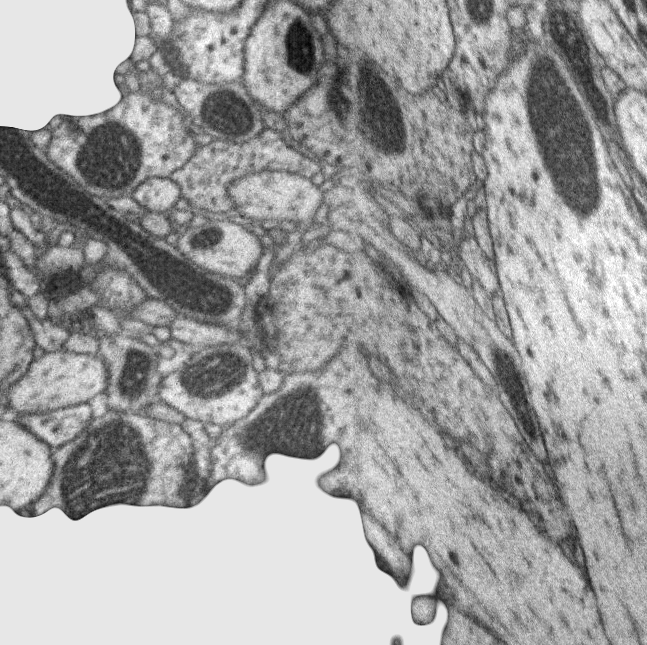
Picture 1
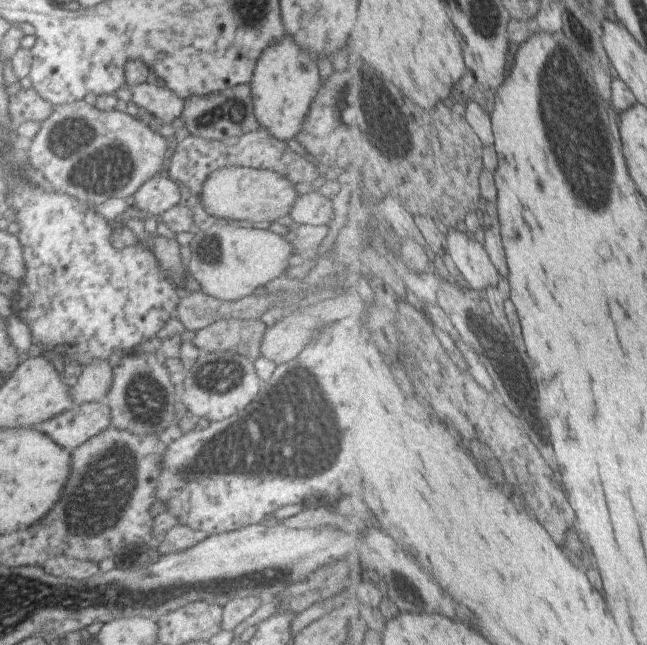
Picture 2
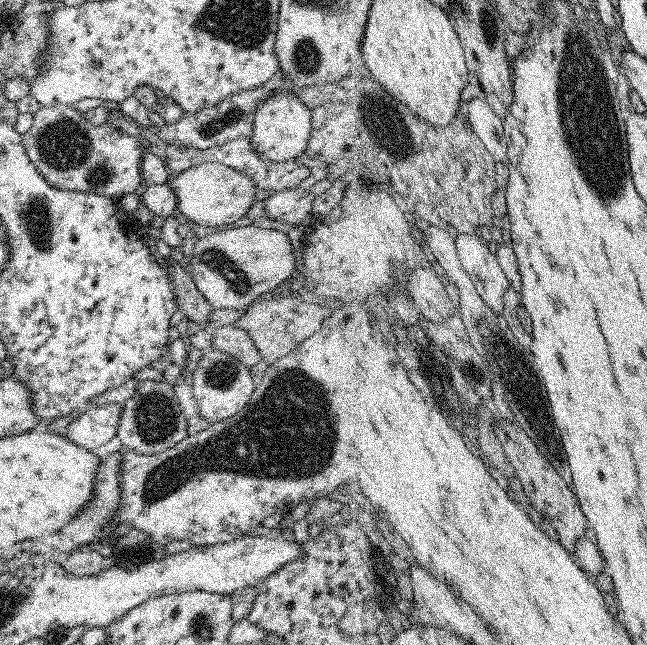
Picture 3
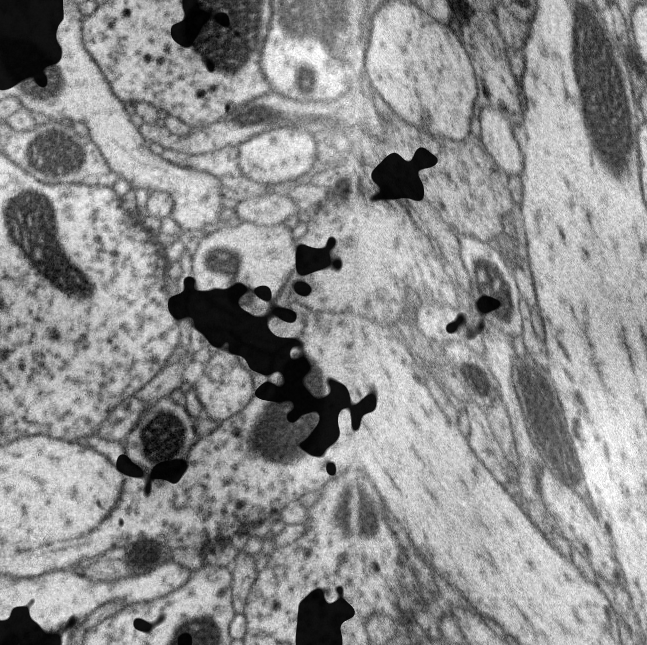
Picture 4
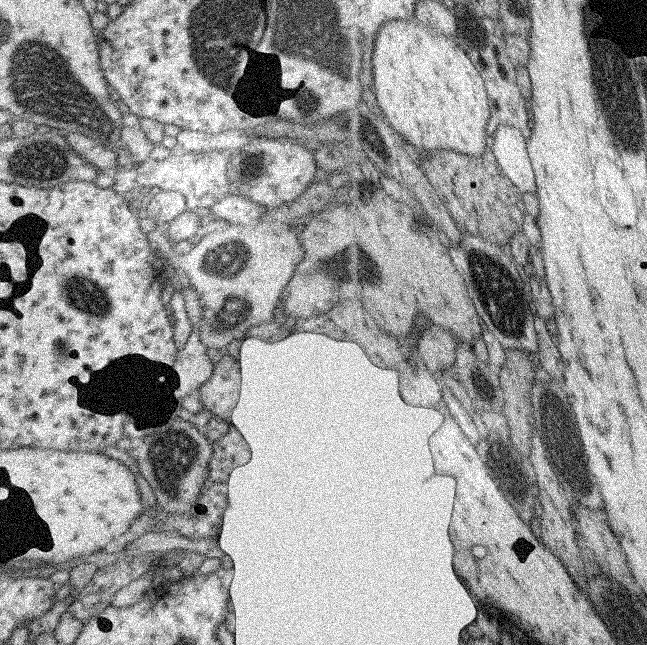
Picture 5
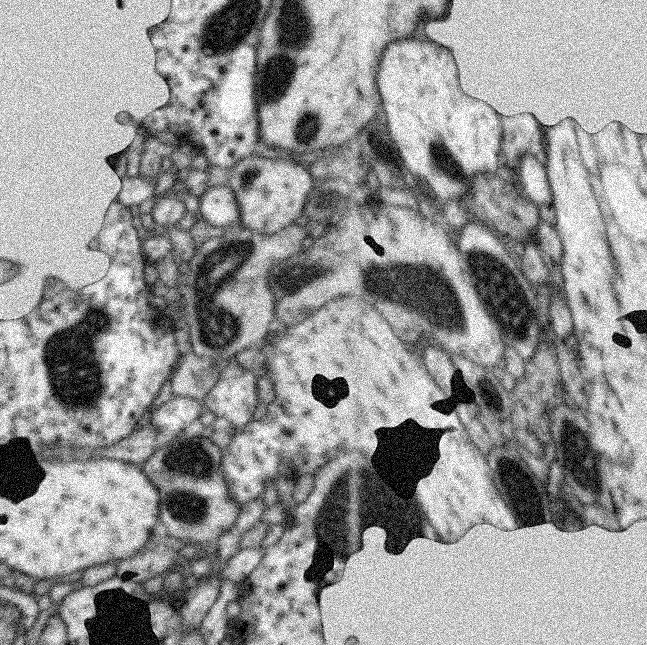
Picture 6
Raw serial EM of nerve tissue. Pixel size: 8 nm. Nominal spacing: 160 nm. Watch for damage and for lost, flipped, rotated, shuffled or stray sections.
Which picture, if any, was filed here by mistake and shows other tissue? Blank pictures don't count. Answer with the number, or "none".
none

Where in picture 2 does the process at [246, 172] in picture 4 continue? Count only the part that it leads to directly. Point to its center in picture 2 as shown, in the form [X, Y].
[285, 79]

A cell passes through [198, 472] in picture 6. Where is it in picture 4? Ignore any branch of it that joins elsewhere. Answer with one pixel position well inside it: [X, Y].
[159, 443]

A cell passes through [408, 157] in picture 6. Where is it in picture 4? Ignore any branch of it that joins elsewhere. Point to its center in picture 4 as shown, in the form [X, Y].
[420, 69]

